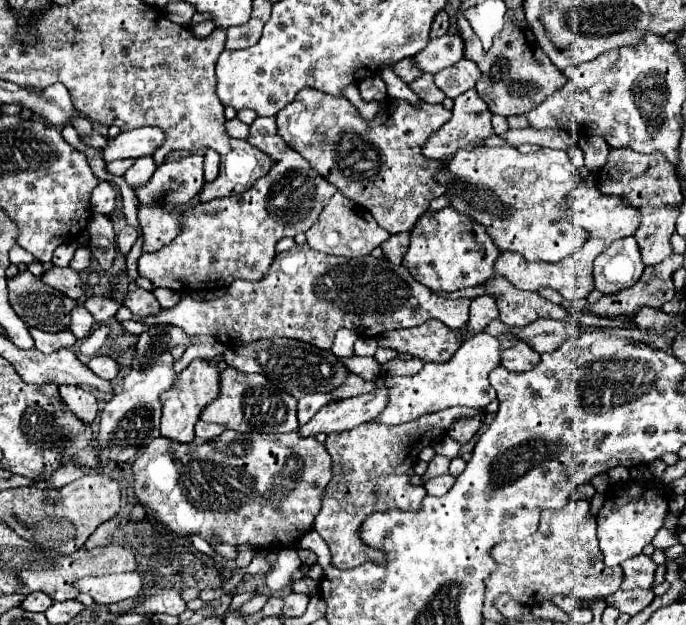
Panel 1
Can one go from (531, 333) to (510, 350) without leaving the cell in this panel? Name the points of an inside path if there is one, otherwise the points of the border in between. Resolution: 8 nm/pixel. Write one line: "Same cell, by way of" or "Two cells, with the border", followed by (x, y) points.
Two cells, with the border (497, 338), (500, 334), (511, 334), (516, 338), (523, 339), (524, 342), (527, 342), (535, 351), (537, 351), (537, 353), (540, 354)

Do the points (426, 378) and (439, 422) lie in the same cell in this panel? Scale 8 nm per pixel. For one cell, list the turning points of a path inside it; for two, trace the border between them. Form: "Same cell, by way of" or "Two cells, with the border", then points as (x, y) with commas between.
Two cells, with the border (374, 421), (385, 425), (400, 425), (419, 419), (423, 415), (436, 413), (437, 411), (454, 406), (482, 410)

